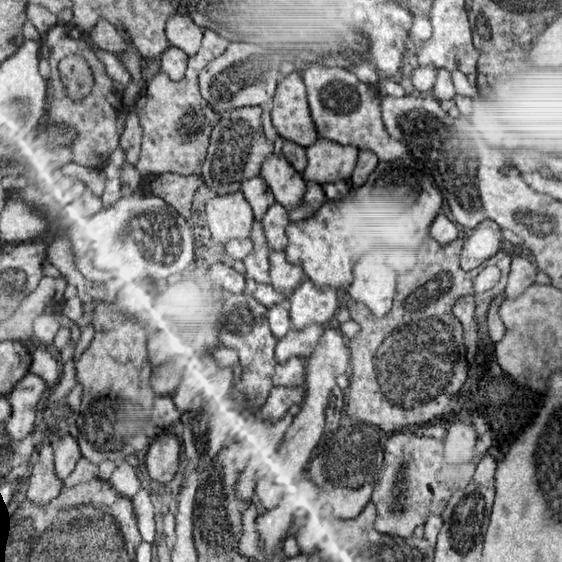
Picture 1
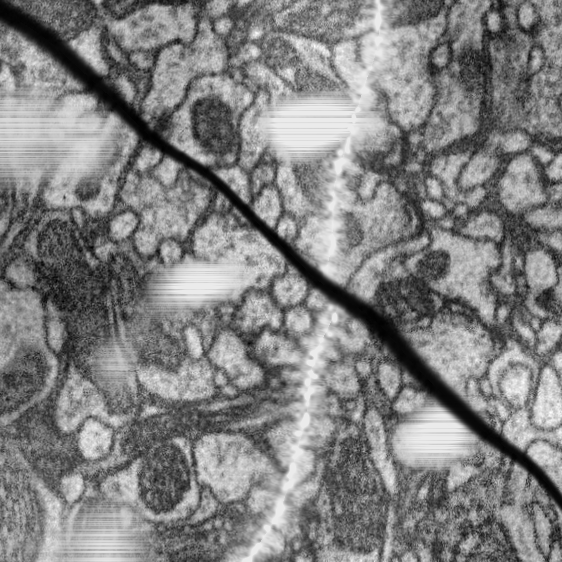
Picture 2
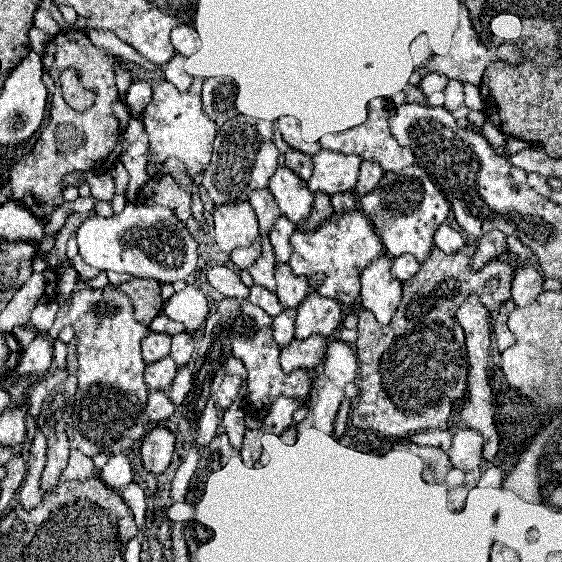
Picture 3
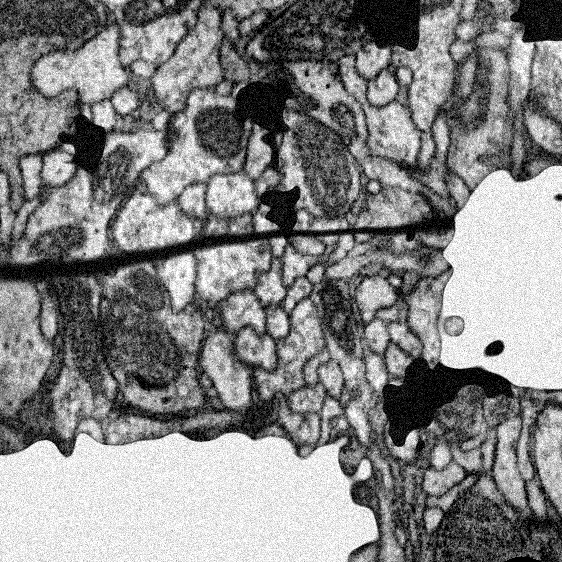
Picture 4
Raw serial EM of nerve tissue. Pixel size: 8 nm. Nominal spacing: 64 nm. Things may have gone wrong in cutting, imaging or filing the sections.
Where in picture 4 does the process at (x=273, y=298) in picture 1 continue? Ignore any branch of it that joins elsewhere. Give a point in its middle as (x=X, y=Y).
(x=300, y=289)

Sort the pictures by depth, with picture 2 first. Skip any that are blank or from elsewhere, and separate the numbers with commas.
2, 4, 3, 1

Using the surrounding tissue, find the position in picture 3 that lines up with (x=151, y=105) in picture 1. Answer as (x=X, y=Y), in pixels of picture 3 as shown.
(x=156, y=112)

